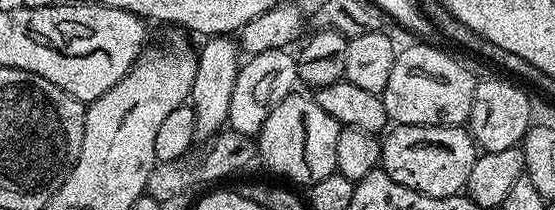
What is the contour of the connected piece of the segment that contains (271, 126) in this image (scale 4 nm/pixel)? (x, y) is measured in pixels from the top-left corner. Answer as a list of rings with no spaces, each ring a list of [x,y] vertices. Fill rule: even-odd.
[[[300,93],[289,95],[271,109],[267,121],[263,121],[255,136],[259,163],[293,185],[323,181],[323,177],[336,172],[335,145],[339,142],[341,129],[341,124],[331,117],[331,113],[319,109],[316,98],[309,96],[308,99]]]

